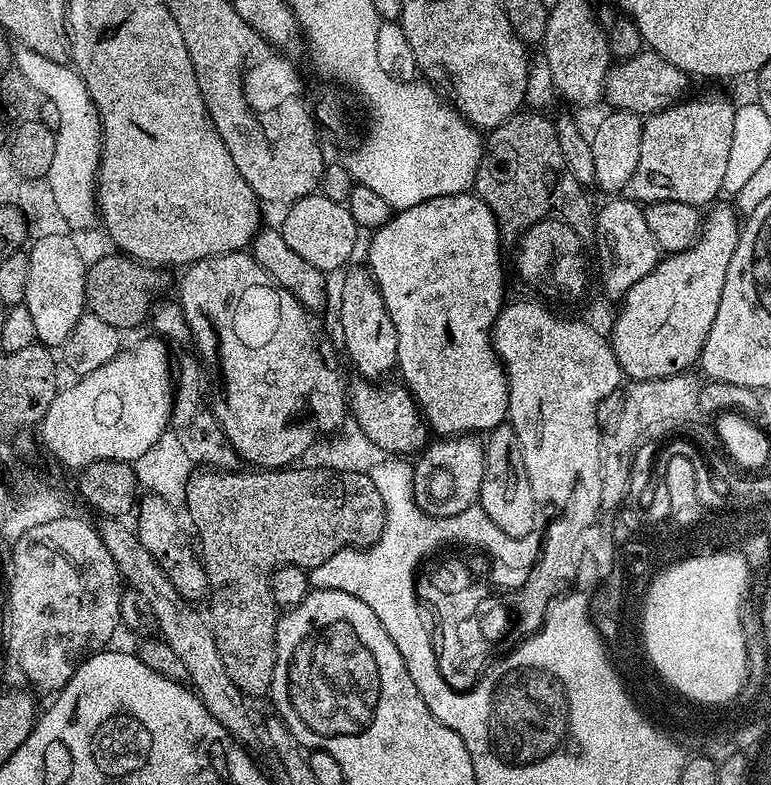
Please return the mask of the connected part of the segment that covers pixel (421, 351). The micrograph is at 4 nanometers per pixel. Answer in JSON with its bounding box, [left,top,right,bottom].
[366,191,508,438]

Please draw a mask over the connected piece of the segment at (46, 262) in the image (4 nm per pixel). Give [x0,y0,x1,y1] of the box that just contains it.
[23,234,86,346]

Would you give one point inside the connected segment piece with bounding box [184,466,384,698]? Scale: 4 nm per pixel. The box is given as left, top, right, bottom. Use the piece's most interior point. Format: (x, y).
(250, 523)

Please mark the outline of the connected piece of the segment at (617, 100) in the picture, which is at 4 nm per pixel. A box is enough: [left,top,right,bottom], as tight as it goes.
[603,50,689,118]

